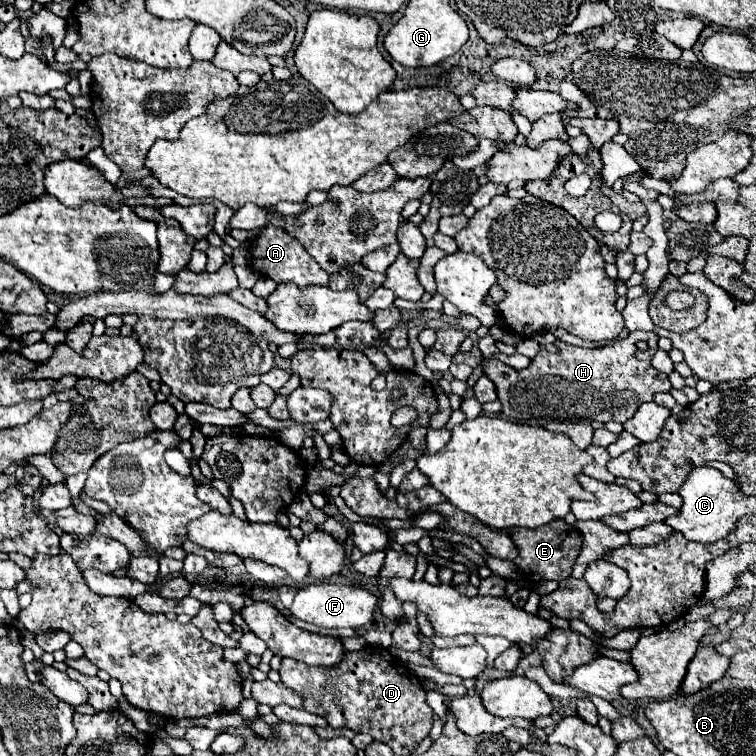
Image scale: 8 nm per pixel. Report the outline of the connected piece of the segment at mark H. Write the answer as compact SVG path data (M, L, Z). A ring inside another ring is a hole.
M633 331L628 334L628 338L624 338L624 340L614 340L612 344L606 344L606 346L602 346L602 348L578 348L578 346L570 346L570 344L564 344L564 342L556 342L558 352L550 352L550 350L546 350L546 348L540 348L540 352L532 358L532 364L530 364L526 370L516 370L516 368L504 364L504 362L500 362L500 360L494 360L494 358L480 358L480 364L482 364L484 374L486 374L486 376L494 382L494 386L496 386L498 400L502 402L502 414L504 414L506 418L510 418L510 420L516 420L516 422L530 422L530 420L592 422L592 420L598 420L598 422L602 422L602 424L606 424L606 422L610 422L610 420L614 420L614 422L626 422L630 416L636 414L636 410L640 408L640 404L652 402L652 398L654 398L656 392L670 392L670 388L672 388L670 382L668 382L668 376L662 374L662 372L658 372L658 370L654 370L654 368L650 366L650 358L652 358L654 352L658 350L658 338L660 338L660 336L658 336L656 332ZM640 340L646 340L646 342L648 342L648 350L640 350L640 348L636 346Z

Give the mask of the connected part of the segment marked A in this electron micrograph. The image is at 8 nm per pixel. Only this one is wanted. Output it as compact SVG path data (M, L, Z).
M266 226L264 232L256 240L252 240L250 254L252 254L252 266L260 274L272 278L276 284L280 284L280 282L296 282L300 288L312 286L312 284L316 284L316 286L326 286L328 284L328 274L304 250L304 246L282 228Z

